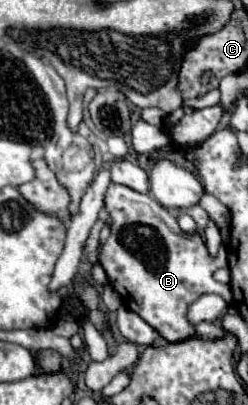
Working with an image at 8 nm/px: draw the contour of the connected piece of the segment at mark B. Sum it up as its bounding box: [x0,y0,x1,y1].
[100,184,232,342]

